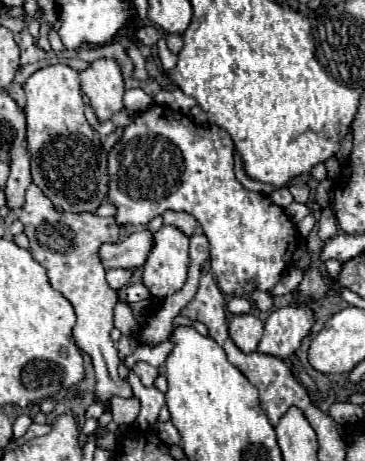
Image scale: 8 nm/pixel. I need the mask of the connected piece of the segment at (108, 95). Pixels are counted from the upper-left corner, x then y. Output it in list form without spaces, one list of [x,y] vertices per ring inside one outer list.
[[[97,60],[81,74],[81,90],[91,98],[91,108],[99,122],[111,120],[111,116],[123,110],[123,78],[115,60]]]

